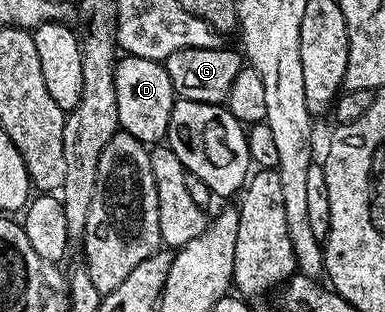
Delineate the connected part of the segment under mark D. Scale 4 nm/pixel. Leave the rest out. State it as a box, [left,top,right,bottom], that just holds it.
[115,54,175,145]

